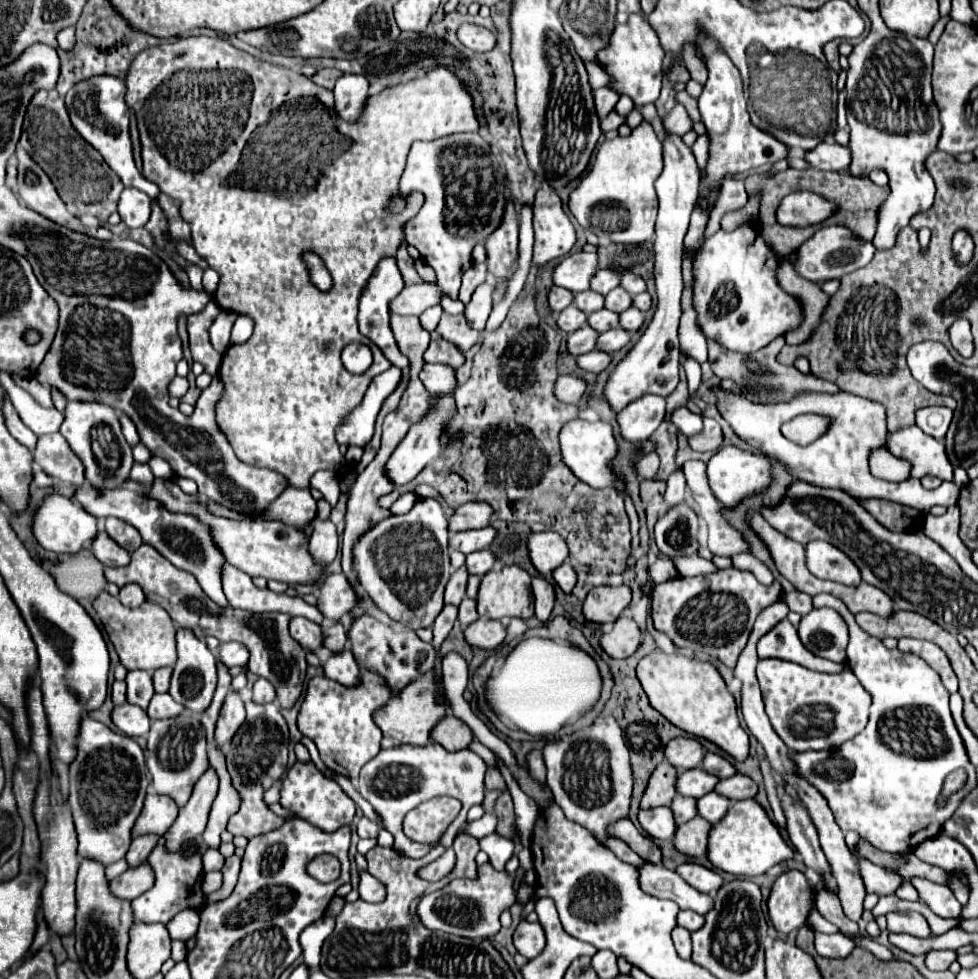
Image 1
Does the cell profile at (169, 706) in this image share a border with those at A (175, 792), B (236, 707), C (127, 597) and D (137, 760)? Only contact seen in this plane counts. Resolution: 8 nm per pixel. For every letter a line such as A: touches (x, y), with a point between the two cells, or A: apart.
A: touches (169, 717)
B: apart
C: apart
D: apart

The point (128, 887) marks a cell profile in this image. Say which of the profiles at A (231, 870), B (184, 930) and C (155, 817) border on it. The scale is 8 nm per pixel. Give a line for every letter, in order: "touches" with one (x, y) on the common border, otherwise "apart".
A: apart
B: apart
C: apart

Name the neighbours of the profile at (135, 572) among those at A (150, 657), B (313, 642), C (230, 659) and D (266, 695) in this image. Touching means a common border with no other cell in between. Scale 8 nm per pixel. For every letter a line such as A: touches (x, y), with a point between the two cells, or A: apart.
A: touches (165, 610)
B: touches (293, 637)
C: touches (243, 644)
D: touches (273, 686)

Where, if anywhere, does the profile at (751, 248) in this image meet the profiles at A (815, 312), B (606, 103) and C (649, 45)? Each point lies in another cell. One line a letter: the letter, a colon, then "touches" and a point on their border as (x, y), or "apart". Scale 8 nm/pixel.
A: touches (786, 290)
B: apart
C: apart

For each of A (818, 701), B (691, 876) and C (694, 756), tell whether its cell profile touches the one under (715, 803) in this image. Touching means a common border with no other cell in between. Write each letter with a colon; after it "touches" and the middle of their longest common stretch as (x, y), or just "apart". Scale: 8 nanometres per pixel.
A: apart
B: apart
C: apart

